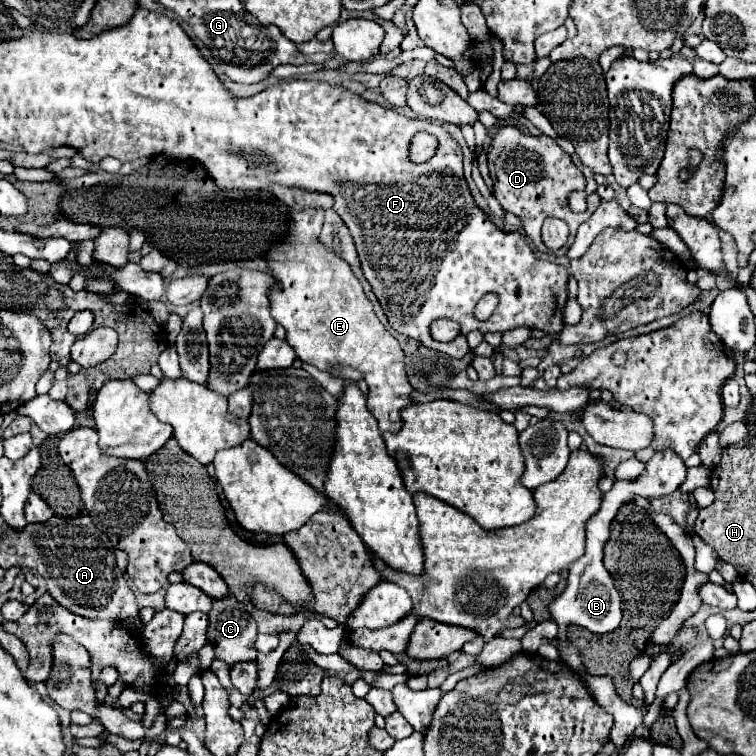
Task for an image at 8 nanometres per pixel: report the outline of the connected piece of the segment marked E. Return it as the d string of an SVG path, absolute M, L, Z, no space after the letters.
M300 210L290 212L290 216L294 222L286 242L268 252L270 274L278 280L278 286L270 292L272 318L286 328L286 338L302 362L322 372L332 372L340 366L362 372L368 384L368 410L378 420L380 432L402 430L400 410L414 402L414 388L408 382L398 340L378 320L348 262L318 242L324 210Z

